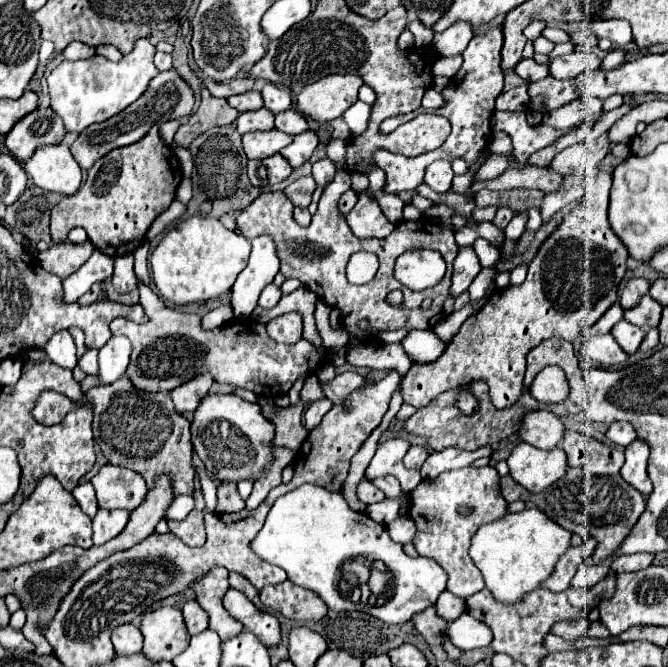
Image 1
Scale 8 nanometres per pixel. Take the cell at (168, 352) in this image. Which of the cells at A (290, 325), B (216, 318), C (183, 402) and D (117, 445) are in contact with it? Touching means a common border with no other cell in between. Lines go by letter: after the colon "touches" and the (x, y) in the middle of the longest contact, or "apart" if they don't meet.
A: touches (278, 341)
B: touches (208, 329)
C: touches (192, 378)
D: touches (144, 390)

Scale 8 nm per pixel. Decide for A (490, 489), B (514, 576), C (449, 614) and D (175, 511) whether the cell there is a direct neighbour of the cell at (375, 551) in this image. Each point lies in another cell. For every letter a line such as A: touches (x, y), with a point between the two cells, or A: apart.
A: touches (439, 565)
B: apart
C: touches (438, 596)
D: apart

